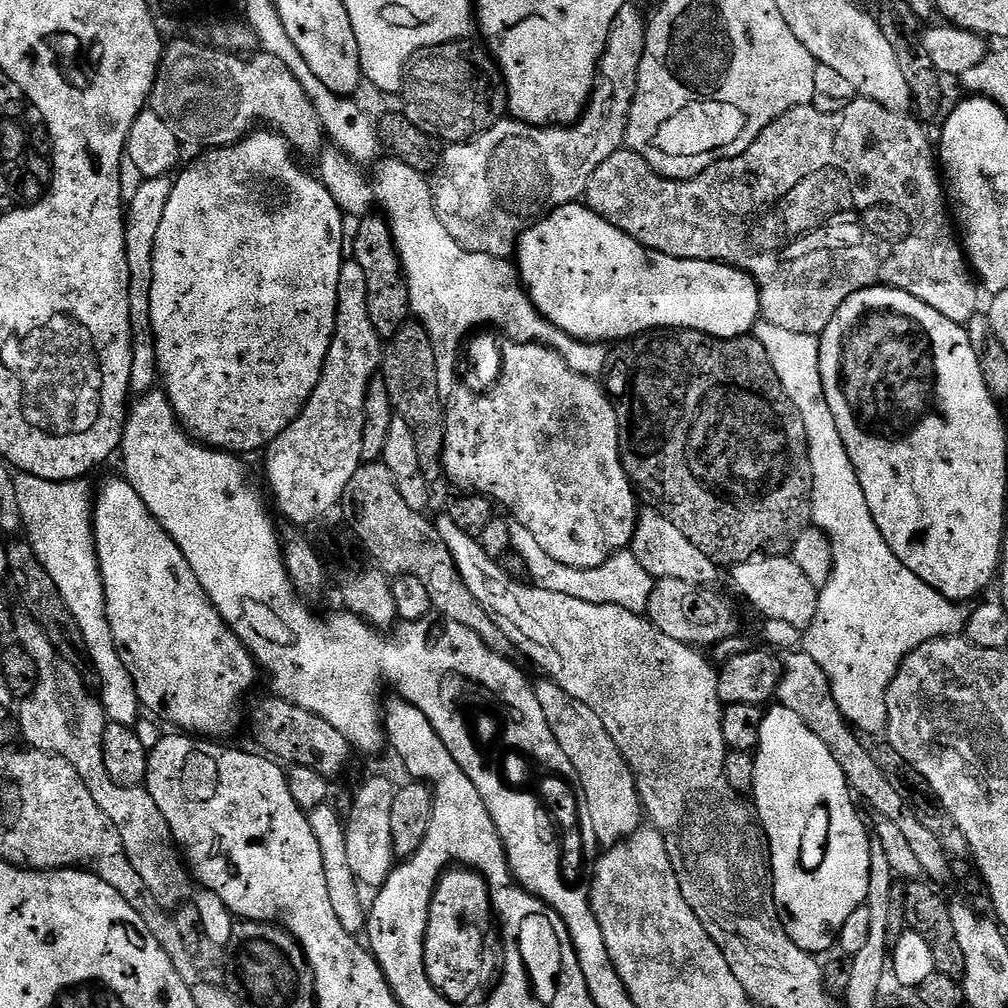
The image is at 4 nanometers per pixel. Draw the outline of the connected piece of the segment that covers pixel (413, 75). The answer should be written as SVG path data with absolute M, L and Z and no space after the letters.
M452 40L417 52L406 69L406 115L437 141L461 144L490 130L509 115L508 83L496 57L483 43Z

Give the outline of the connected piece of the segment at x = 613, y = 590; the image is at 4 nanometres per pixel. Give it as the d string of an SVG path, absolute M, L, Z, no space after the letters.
M517 526L514 530L512 546L517 553L520 551L520 556L526 563L548 564L550 575L568 576L569 582L576 584L574 595L586 602L613 604L614 606L622 606L631 612L643 613L652 600L652 593L656 591L657 581L648 573L646 566L642 566L642 562L638 562L638 558L633 556L631 551L628 550L617 552L605 564L597 568L566 566L562 562L554 560L552 555L540 545L540 541L537 540L535 534L523 526Z

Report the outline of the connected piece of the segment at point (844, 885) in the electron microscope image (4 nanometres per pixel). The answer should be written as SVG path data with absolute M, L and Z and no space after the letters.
M783 706L775 707L767 709L760 727L760 742L755 753L754 807L772 846L776 899L786 913L788 933L802 950L821 954L827 948L837 947L847 919L869 899L874 840L869 825L868 828L864 825L859 810L852 805L854 793L826 742L808 728L808 723L797 712Z

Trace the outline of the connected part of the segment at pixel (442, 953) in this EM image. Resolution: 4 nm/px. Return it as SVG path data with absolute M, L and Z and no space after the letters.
M463 866L445 872L432 897L428 919L427 981L453 1005L468 1004L475 996L483 997L497 975L498 960L492 957L492 944L488 941L491 928L494 928L494 913L492 889L487 880L479 872Z

